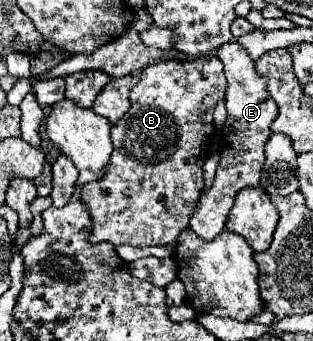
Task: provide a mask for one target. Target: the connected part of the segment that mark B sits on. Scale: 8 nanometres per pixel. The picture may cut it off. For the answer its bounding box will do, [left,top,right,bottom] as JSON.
[80,54,226,246]

